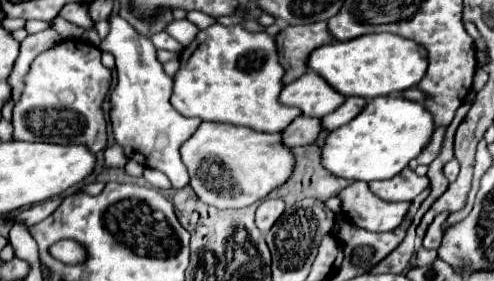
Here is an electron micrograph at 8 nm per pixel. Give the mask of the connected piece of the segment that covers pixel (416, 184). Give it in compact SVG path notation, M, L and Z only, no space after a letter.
M404 169L388 181L372 181L370 189L374 195L386 201L412 201L428 187L426 177L418 177L414 171Z

